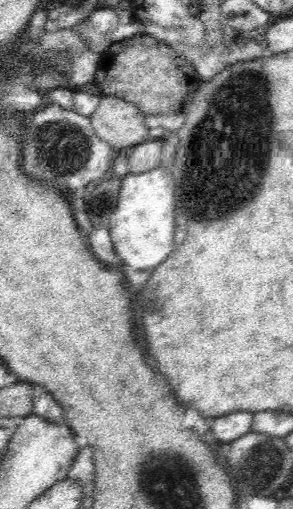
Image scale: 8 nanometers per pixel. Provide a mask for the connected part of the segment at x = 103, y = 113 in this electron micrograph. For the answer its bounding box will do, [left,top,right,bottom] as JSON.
[90,96,149,152]

